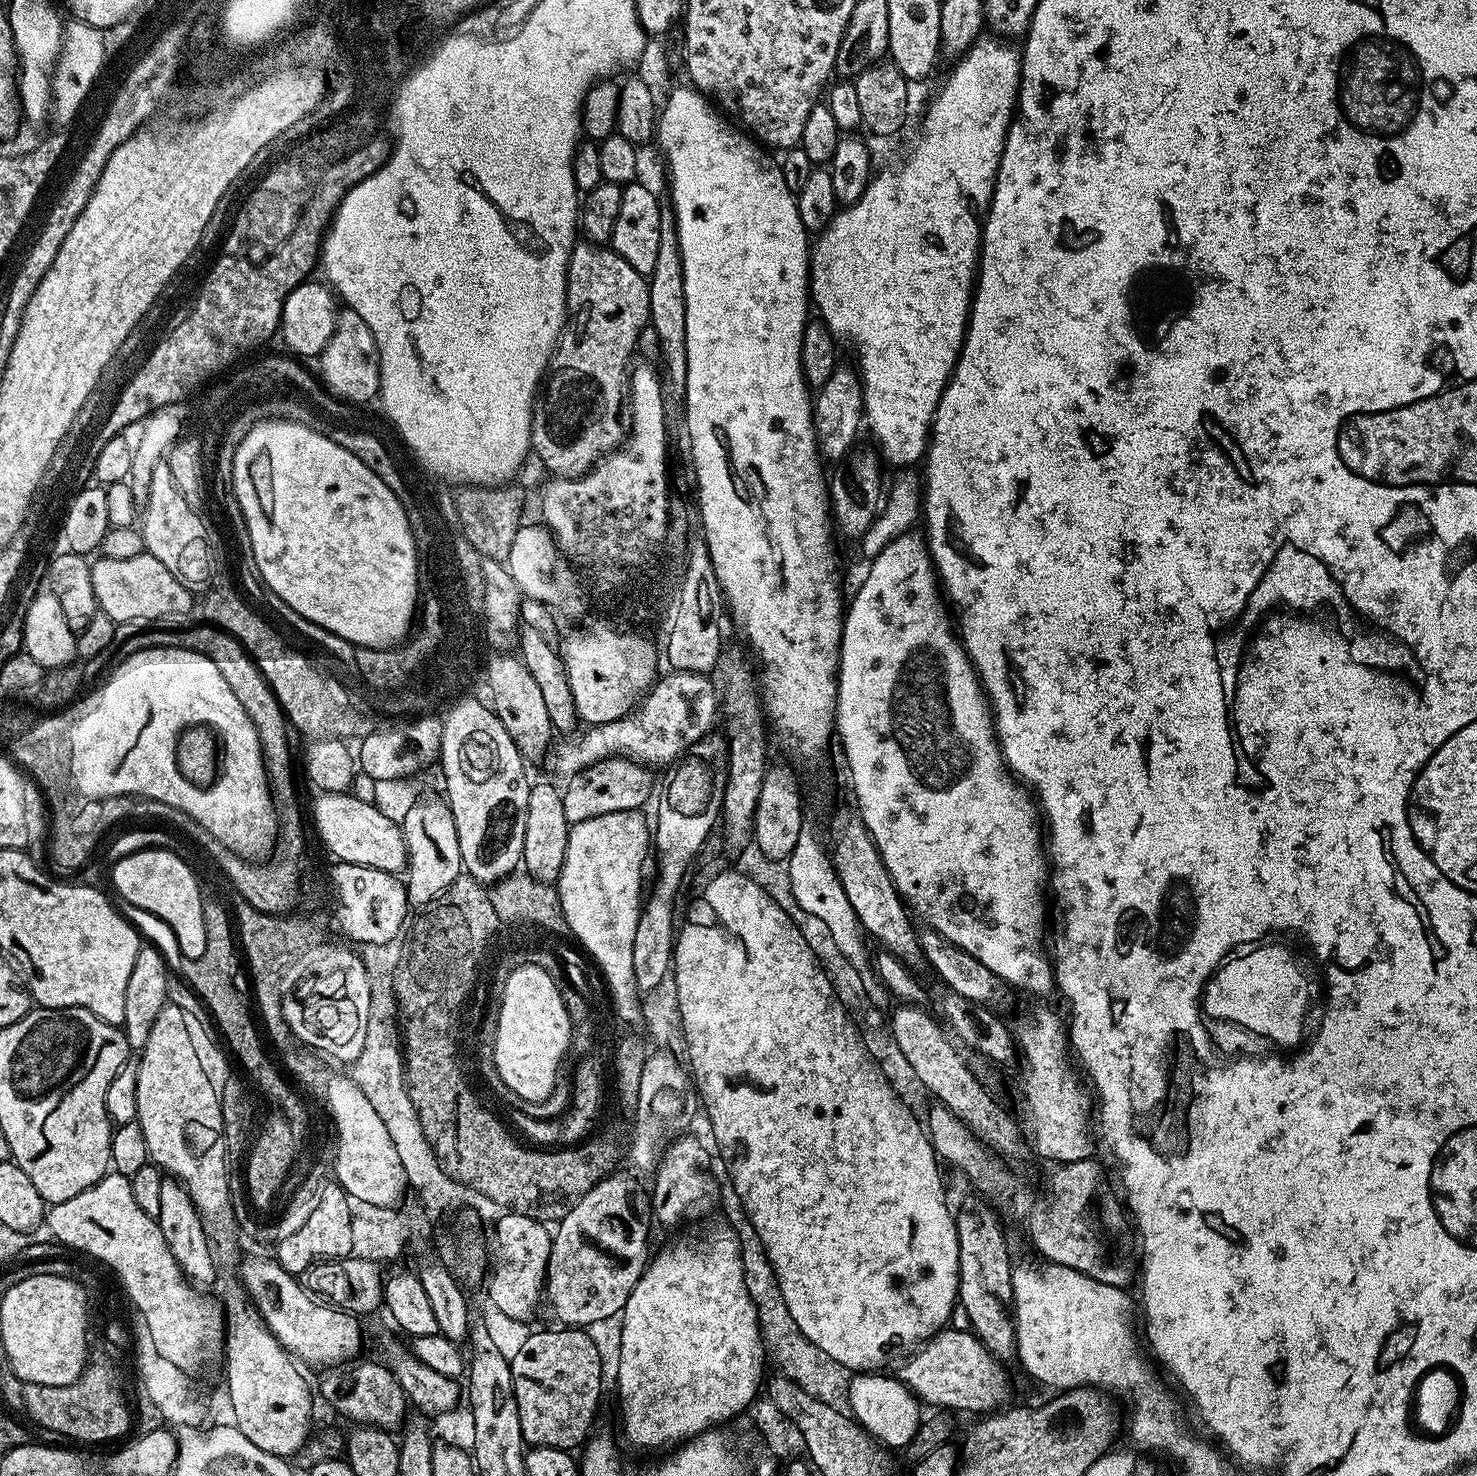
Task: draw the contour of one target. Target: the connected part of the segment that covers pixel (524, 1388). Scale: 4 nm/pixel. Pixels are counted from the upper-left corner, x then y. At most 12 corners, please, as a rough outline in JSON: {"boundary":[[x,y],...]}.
{"boundary":[[533,1331],[510,1361],[525,1445],[583,1445],[600,1348]]}

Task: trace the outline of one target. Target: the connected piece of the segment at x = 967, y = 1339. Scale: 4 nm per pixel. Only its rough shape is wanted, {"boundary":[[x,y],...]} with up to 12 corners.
{"boundary":[[945,1327],[900,1368],[936,1410],[1005,1403],[1002,1364],[971,1331]]}

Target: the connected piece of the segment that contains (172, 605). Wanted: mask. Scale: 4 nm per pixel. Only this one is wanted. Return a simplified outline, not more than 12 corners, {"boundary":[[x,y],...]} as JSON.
{"boundary":[[148,552],[91,561],[99,611],[116,626],[192,608]]}

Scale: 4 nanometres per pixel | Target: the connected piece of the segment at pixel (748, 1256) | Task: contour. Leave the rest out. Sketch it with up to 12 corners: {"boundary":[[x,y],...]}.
{"boundary":[[739,1203],[728,1208],[767,1359],[835,1405],[846,1369],[798,1330],[766,1250]]}

